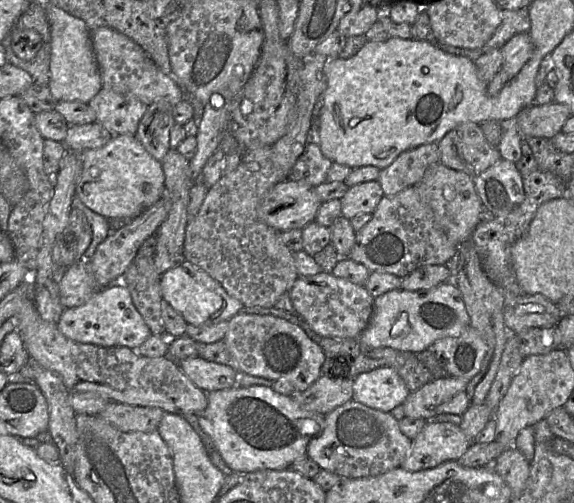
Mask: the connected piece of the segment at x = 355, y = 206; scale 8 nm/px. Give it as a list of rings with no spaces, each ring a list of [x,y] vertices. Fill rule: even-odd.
[[[377,180],[362,182],[348,188],[341,201],[341,215],[351,219],[358,214],[373,213],[384,196]]]

